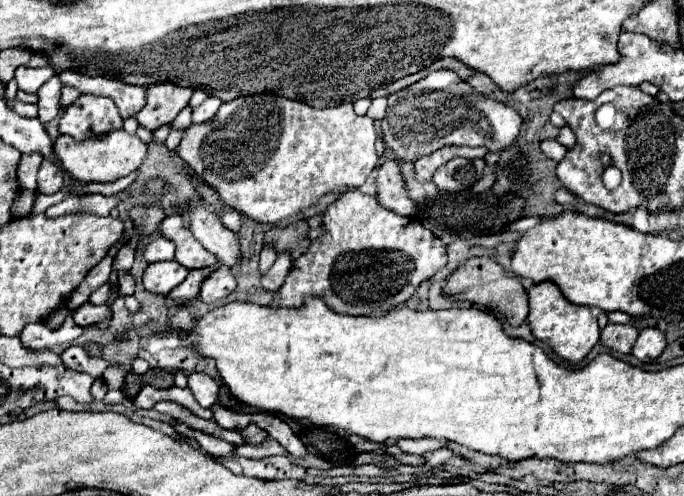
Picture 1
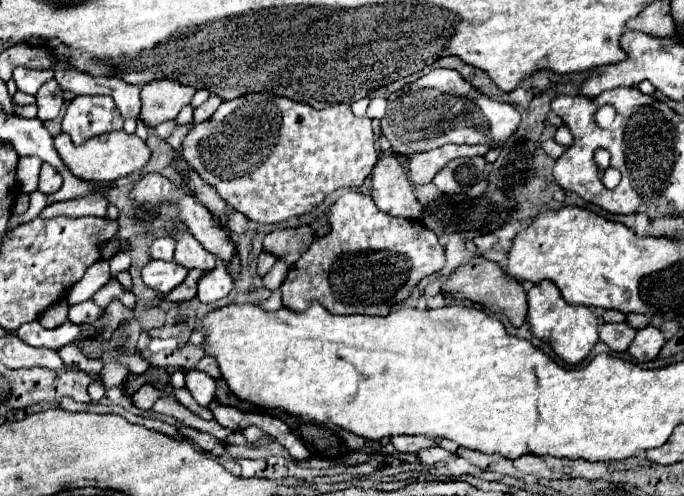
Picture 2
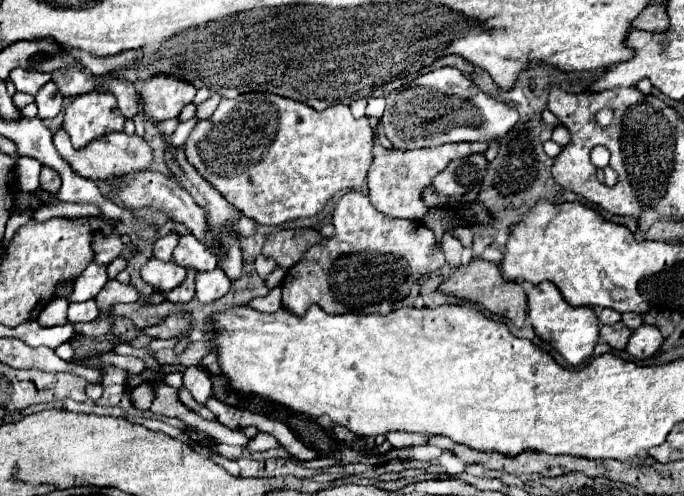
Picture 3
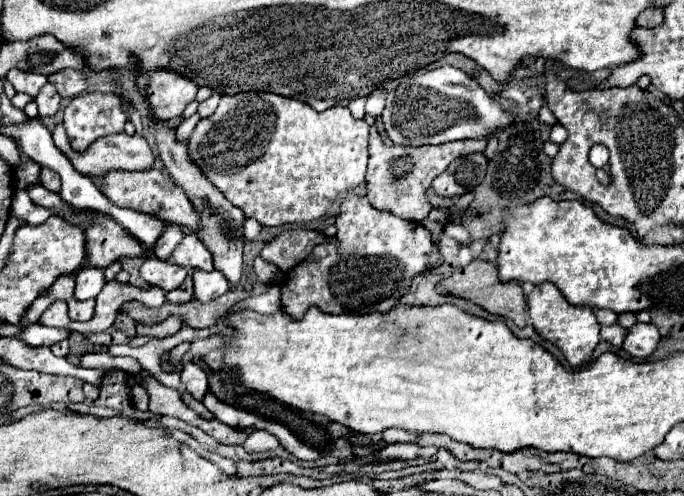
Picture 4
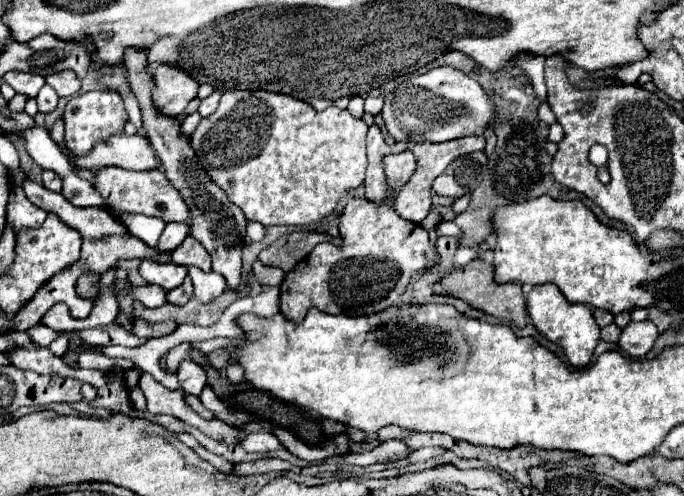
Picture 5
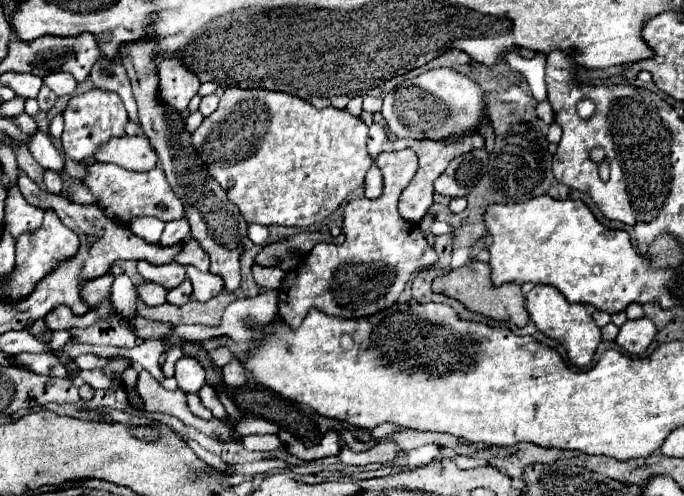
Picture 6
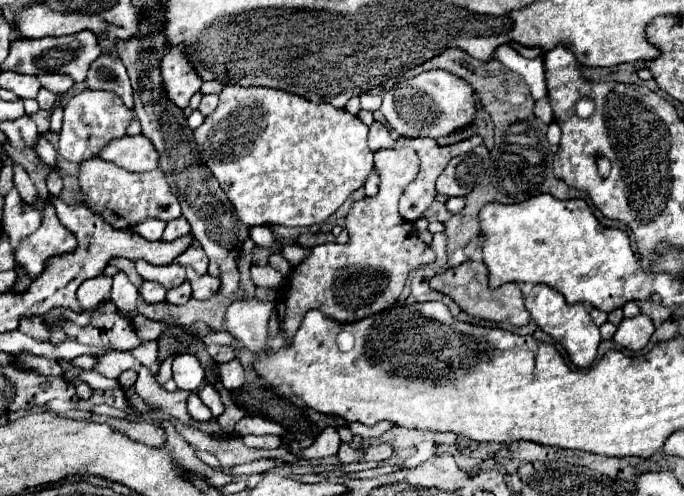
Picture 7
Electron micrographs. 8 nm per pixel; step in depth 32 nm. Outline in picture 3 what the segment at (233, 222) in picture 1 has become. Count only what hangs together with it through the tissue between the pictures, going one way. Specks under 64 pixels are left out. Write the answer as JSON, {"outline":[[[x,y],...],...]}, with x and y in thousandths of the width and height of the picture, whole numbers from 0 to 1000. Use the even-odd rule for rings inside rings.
{"outline":[[[351,435],[344,452],[344,466],[355,476],[365,476],[374,466],[374,448],[363,444],[360,435]]]}

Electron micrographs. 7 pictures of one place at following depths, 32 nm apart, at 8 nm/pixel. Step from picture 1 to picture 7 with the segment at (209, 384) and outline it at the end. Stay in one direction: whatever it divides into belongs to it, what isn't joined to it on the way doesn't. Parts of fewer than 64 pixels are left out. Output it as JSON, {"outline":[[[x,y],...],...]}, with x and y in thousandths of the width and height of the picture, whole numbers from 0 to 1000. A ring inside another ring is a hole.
{"outline":[[[275,714],[257,718],[251,746],[254,746],[254,766],[263,786],[287,790],[292,774],[298,770],[298,746],[287,718],[275,718]]]}

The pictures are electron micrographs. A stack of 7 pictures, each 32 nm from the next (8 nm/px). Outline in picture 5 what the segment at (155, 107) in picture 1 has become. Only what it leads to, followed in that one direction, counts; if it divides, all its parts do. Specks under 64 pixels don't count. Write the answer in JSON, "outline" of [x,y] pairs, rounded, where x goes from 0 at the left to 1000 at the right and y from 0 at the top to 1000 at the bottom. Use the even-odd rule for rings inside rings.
{"outline":[[[231,129],[222,141],[222,206],[237,234],[263,234],[275,206],[287,198],[289,169],[278,153],[269,153],[263,137],[251,137],[246,129]]]}

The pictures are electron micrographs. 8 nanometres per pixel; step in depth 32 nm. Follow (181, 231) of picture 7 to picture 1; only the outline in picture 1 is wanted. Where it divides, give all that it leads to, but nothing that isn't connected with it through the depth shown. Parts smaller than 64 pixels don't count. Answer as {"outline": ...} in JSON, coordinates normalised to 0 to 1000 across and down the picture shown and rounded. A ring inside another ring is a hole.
{"outline":[[[234,476],[225,488],[219,488],[216,496],[211,496],[208,516],[211,516],[213,532],[225,532],[225,528],[237,528],[237,524],[254,524],[251,488]]]}

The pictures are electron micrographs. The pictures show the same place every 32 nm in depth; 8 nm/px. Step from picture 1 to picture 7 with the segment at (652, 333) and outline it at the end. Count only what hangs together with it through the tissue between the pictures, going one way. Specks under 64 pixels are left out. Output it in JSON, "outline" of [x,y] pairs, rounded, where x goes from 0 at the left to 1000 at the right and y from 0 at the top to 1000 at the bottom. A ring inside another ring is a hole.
{"outline":[[[936,633],[930,641],[909,645],[909,653],[904,657],[904,665],[898,673],[898,690],[906,694],[915,706],[933,710],[947,694],[953,673],[956,673],[953,645],[947,637],[942,637],[942,633]]]}

